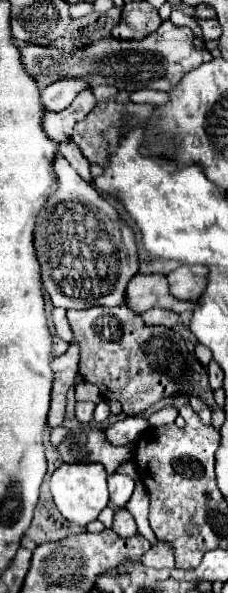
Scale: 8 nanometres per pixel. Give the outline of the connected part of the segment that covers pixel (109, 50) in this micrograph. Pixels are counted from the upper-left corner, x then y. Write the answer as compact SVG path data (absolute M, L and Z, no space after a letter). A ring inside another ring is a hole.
M164 21L154 33L150 33L140 41L138 39L124 41L124 39L108 37L106 41L98 41L98 45L90 45L90 49L82 49L82 53L62 53L50 47L22 45L22 41L16 41L16 45L22 51L22 61L28 73L38 81L40 87L46 87L66 77L82 77L88 81L90 87L114 85L116 89L124 89L128 93L134 93L140 89L156 89L156 91L168 93L178 85L178 81L188 71L212 59L206 49L196 47L194 33L190 31L190 27L176 27L170 21ZM184 55L200 55L200 57L184 57Z

